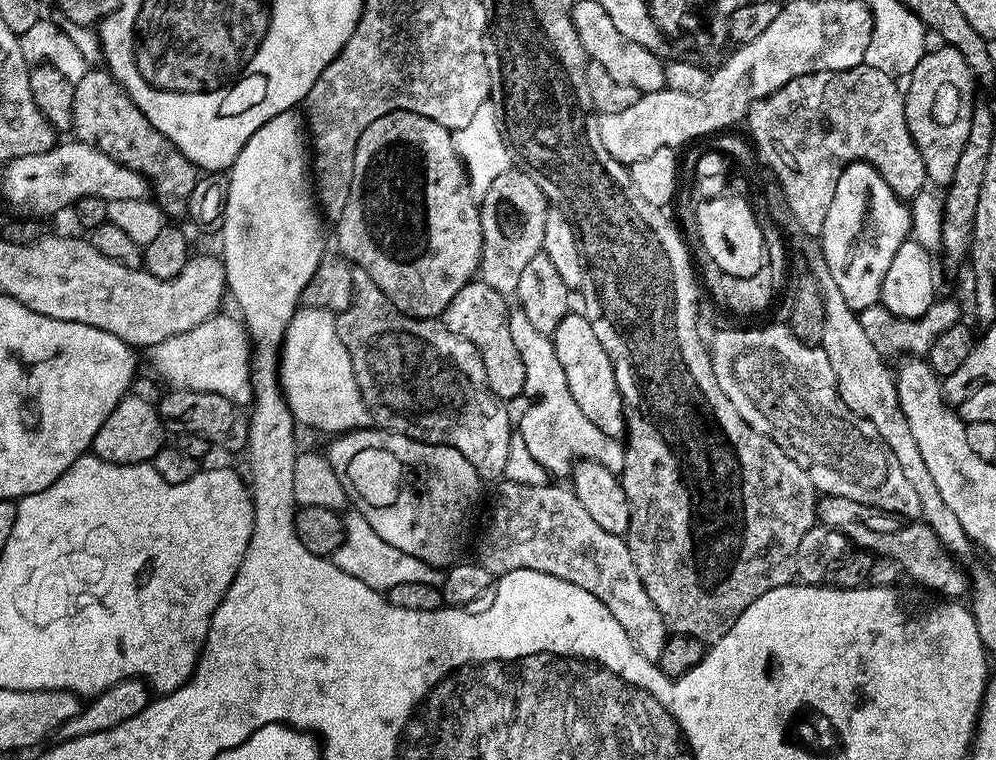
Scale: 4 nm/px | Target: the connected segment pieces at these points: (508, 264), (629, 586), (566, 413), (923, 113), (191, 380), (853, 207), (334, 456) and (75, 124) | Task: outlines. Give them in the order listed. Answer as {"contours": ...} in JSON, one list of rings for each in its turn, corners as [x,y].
{"contours":[[[[516,166],[495,178],[480,204],[482,254],[478,276],[486,286],[494,286],[494,290],[505,298],[515,293],[522,270],[526,270],[530,258],[544,247],[549,207],[550,201],[546,194],[542,194],[542,186],[538,186],[528,172]]],[[[510,479],[497,483],[492,513],[476,544],[475,563],[497,578],[510,570],[538,570],[574,582],[574,586],[582,586],[582,590],[590,590],[590,594],[618,618],[618,626],[622,626],[638,654],[650,662],[659,661],[670,633],[662,614],[658,614],[654,602],[650,602],[642,578],[638,578],[627,539],[598,526],[572,488],[559,488],[556,484],[559,483],[526,486]]],[[[513,311],[510,315],[510,334],[514,337],[514,346],[518,346],[518,355],[522,358],[522,366],[526,366],[526,386],[524,387],[523,399],[528,400],[528,405],[524,408],[520,420],[518,416],[518,439],[524,443],[526,450],[530,450],[530,455],[548,471],[549,477],[567,477],[573,469],[573,465],[581,460],[593,460],[600,463],[606,470],[619,474],[624,471],[624,450],[625,445],[620,440],[610,438],[578,410],[578,402],[570,394],[570,385],[566,382],[566,374],[562,371],[562,366],[558,366],[558,354],[554,352],[552,338],[549,333],[534,330],[530,326],[530,318],[522,311]]],[[[939,46],[925,51],[924,57],[918,62],[904,92],[904,109],[906,110],[906,124],[918,150],[922,154],[922,162],[926,162],[926,174],[934,185],[947,186],[954,178],[954,166],[958,166],[958,156],[962,154],[962,146],[966,146],[970,134],[972,121],[972,105],[978,99],[978,85],[972,75],[970,66],[966,66],[966,58],[958,54],[958,50],[947,46]]],[[[217,314],[206,318],[206,322],[198,322],[198,326],[194,326],[194,330],[182,330],[182,334],[174,334],[170,338],[166,338],[164,342],[158,342],[153,348],[147,349],[146,356],[148,356],[149,362],[152,363],[153,370],[168,383],[167,387],[169,389],[181,388],[182,390],[194,390],[195,392],[205,392],[206,394],[222,394],[222,398],[230,398],[230,402],[248,406],[251,405],[254,399],[252,390],[252,342],[248,335],[248,329],[244,327],[243,323],[235,315],[233,315],[234,317],[224,315]]],[[[847,164],[838,178],[826,222],[818,237],[818,248],[834,276],[835,285],[857,314],[880,303],[882,282],[898,246],[912,235],[912,209],[890,190],[886,178],[873,166]]],[[[379,426],[359,428],[356,432],[337,435],[333,440],[336,441],[326,449],[330,466],[334,466],[334,474],[338,474],[338,482],[342,482],[351,507],[374,526],[382,542],[390,542],[402,554],[422,558],[422,562],[441,570],[451,568],[461,559],[460,543],[468,532],[468,520],[476,516],[482,481],[478,470],[458,450],[406,438]]],[[[89,70],[84,73],[83,78],[75,81],[71,126],[71,131],[76,132],[75,139],[79,143],[88,144],[91,148],[102,150],[102,154],[114,158],[114,162],[118,162],[122,166],[130,166],[130,170],[142,174],[150,181],[151,187],[154,189],[154,199],[165,213],[169,217],[183,217],[188,211],[188,199],[198,179],[196,164],[190,162],[190,158],[186,158],[178,151],[170,142],[170,138],[166,138],[158,130],[154,130],[154,126],[150,126],[150,118],[146,118],[146,114],[142,114],[142,110],[138,110],[138,106],[134,106],[132,99],[126,94],[126,90],[113,78],[111,72],[96,71],[100,70]]]]}

